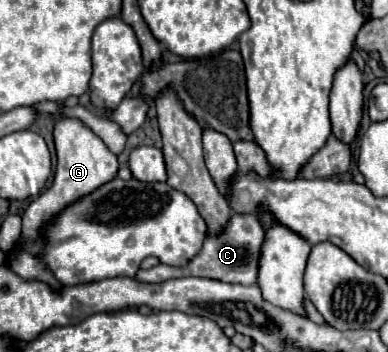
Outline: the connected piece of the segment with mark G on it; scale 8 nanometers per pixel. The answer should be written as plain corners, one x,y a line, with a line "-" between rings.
60,116
54,124
54,146
56,146
56,156
58,156
58,164
56,164
56,174
54,174
54,182
52,186
38,196
38,200
34,200
24,216
22,216
22,238
28,240
40,240
40,226
54,218
54,214
58,214
64,206
72,204
74,200
94,192
96,188
100,188
102,184
110,182
112,178
116,178
118,172
118,160
116,154
110,152
110,148
102,142
102,138
98,138
82,120
78,118
68,118
68,116

